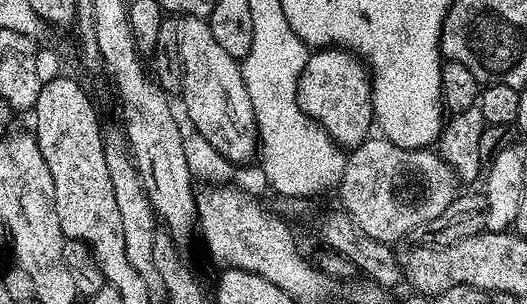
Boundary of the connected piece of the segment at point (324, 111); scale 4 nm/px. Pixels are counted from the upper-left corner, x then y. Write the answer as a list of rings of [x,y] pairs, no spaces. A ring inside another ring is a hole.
[[[320,47],[309,52],[298,79],[298,107],[310,115],[345,151],[359,147],[374,129],[372,79],[368,66],[354,53],[339,47]]]

